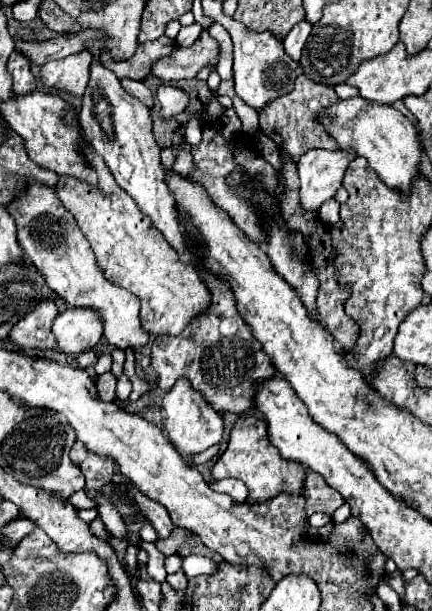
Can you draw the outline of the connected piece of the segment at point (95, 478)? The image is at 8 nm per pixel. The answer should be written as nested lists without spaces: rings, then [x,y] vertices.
[[[76,441],[72,451],[72,461],[80,465],[80,469],[86,475],[86,491],[100,491],[104,485],[112,481],[112,469],[114,469],[114,459],[112,457],[102,457],[84,447],[84,443]]]

